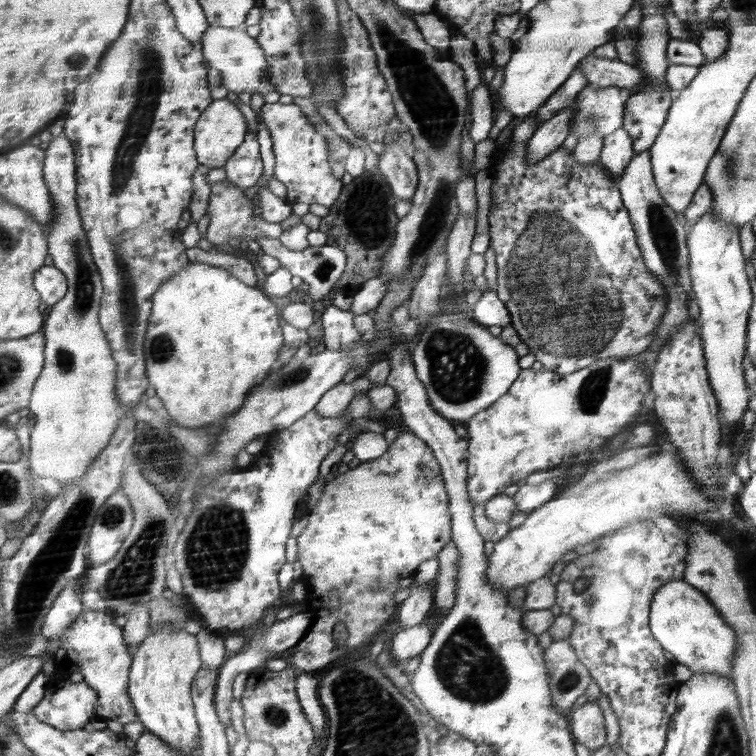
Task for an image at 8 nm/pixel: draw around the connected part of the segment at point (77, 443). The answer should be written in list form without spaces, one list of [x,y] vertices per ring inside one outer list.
[[[63,132],[59,137],[51,141],[47,149],[47,161],[45,164],[46,182],[53,192],[53,200],[57,206],[57,213],[49,235],[50,254],[54,257],[54,264],[65,271],[69,278],[69,294],[64,300],[58,302],[52,313],[49,314],[45,329],[48,339],[46,350],[46,367],[38,380],[33,401],[29,406],[35,414],[37,422],[33,427],[30,460],[32,468],[42,478],[60,478],[62,486],[70,486],[73,482],[81,482],[83,476],[89,472],[89,468],[97,458],[101,457],[103,450],[109,448],[118,431],[118,427],[129,414],[138,420],[160,428],[170,430],[169,415],[165,411],[153,410],[145,400],[135,407],[126,406],[117,393],[119,381],[118,362],[114,358],[110,339],[107,337],[101,322],[101,309],[104,300],[105,282],[101,275],[101,268],[93,255],[89,232],[78,202],[78,177],[76,147],[70,138]]]

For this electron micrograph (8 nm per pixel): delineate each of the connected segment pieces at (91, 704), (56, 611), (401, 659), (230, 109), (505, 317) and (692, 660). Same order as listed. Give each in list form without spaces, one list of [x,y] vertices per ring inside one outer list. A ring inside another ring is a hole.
[[[88,682],[56,684],[57,690],[52,698],[46,698],[32,710],[42,722],[68,731],[84,728],[99,715],[99,692]]]
[[[70,582],[65,592],[58,597],[49,616],[46,617],[45,629],[42,632],[46,638],[50,639],[63,634],[85,613],[83,599],[80,600],[76,586],[78,582]]]
[[[426,622],[410,628],[400,628],[400,632],[396,630],[396,636],[392,640],[394,662],[407,664],[410,659],[420,655],[429,646],[432,630],[432,625]]]
[[[230,99],[215,100],[197,124],[196,149],[201,164],[210,168],[225,168],[229,160],[245,142],[249,132],[244,115]]]
[[[485,287],[482,298],[476,302],[471,313],[474,314],[474,321],[482,326],[504,328],[511,325],[510,314],[497,298],[497,292],[489,291]]]
[[[673,580],[662,585],[658,594],[654,593],[652,608],[649,610],[649,627],[653,637],[661,642],[676,663],[689,666],[694,673],[714,673],[730,678],[732,674],[733,658],[736,657],[737,634],[732,626],[724,621],[720,611],[709,601],[708,596],[684,580]]]

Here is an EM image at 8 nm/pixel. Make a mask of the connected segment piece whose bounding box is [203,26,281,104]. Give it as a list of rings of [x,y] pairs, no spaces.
[[[210,27],[204,40],[205,59],[210,67],[220,69],[224,77],[224,84],[231,92],[238,94],[258,92],[265,104],[274,104],[280,99],[280,94],[272,89],[269,83],[269,66],[262,47],[257,40],[250,37],[243,28]]]

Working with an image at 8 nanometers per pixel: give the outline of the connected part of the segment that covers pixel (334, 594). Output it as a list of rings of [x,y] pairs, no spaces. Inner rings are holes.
[[[410,432],[391,434],[388,450],[380,458],[361,462],[356,468],[326,481],[323,495],[307,517],[308,524],[296,540],[297,560],[303,572],[300,580],[306,584],[305,592],[300,596],[305,601],[305,611],[312,614],[312,623],[292,650],[290,666],[298,675],[318,670],[356,650],[358,644],[364,644],[394,616],[395,595],[400,589],[398,582],[406,579],[400,574],[416,570],[422,562],[437,556],[452,540],[452,515],[441,465],[425,439]],[[338,622],[346,624],[349,632],[348,642],[340,648],[332,640]]]

